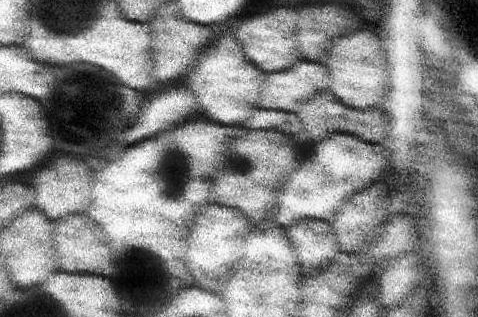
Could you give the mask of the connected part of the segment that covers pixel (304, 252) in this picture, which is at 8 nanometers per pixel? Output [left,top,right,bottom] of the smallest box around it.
[285,217,342,276]

